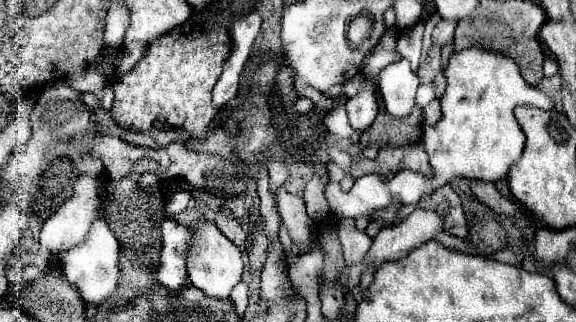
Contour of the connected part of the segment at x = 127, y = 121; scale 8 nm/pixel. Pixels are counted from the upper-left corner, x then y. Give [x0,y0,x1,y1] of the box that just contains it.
[112,24,230,138]

